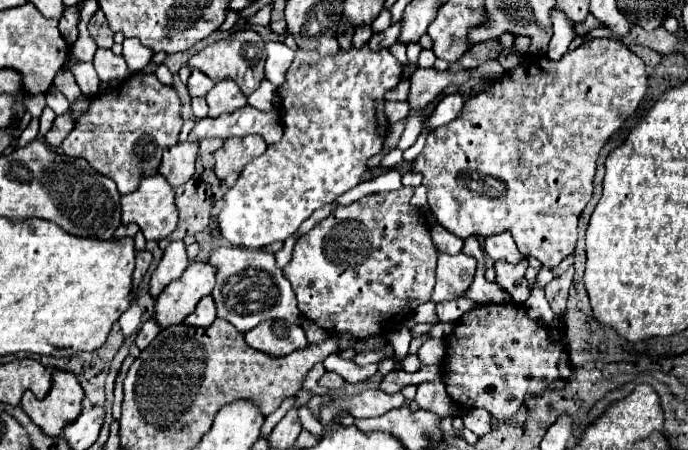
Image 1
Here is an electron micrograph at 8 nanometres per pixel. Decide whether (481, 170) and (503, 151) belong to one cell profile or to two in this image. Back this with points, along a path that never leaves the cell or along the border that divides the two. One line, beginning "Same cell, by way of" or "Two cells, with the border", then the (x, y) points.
Same cell, by way of (485, 168)

